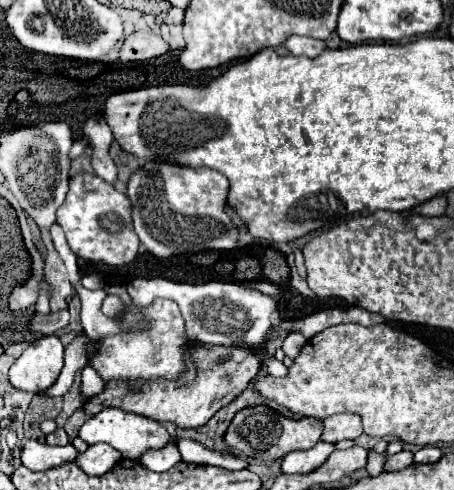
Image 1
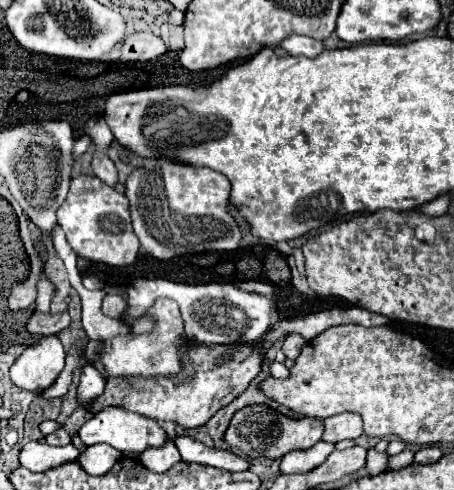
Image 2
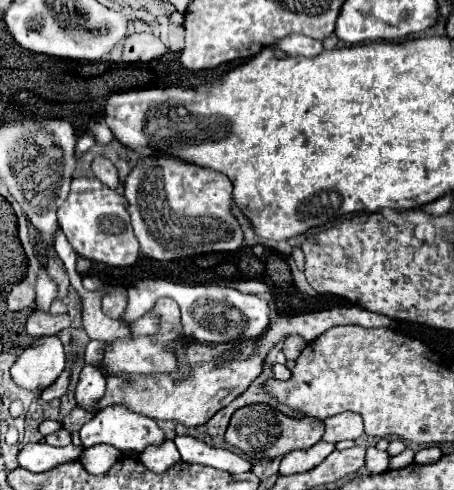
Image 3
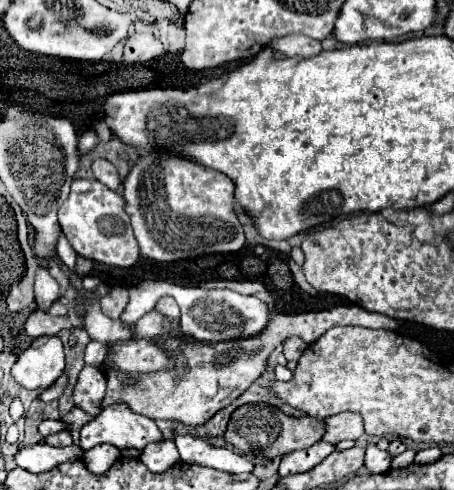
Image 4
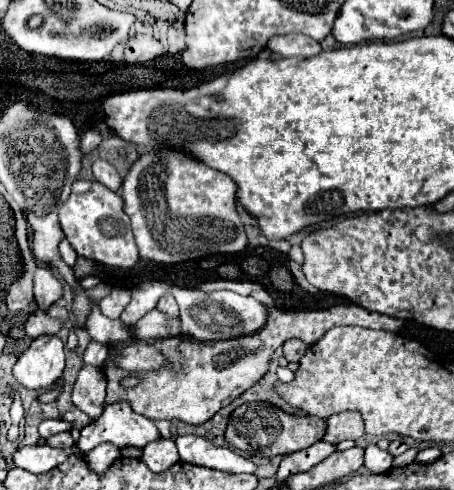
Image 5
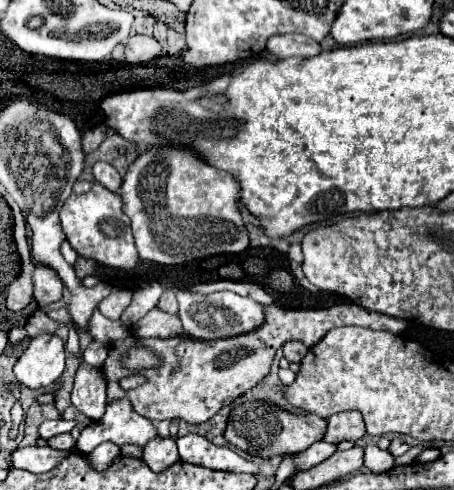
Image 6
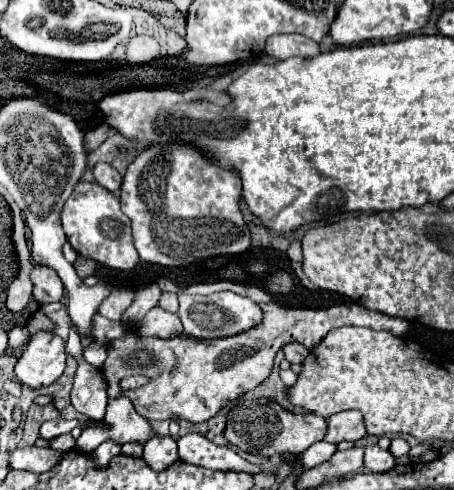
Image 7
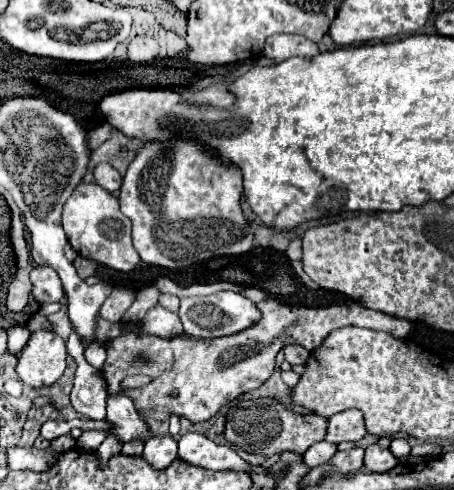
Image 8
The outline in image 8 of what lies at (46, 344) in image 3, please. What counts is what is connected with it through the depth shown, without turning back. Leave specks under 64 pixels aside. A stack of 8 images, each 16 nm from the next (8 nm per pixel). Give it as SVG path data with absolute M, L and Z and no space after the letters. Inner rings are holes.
M38 330L30 336L28 344L24 346L16 364L16 374L24 384L32 388L42 388L54 384L62 376L64 368L64 340L52 330Z

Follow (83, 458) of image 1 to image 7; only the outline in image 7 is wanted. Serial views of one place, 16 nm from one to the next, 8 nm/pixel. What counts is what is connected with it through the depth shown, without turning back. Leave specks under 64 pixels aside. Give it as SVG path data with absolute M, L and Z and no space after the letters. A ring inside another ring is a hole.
M106 440L94 452L90 452L90 458L96 464L96 468L106 468L110 464L110 460L114 456L118 456L118 454L120 454L120 446L116 442L112 442L112 440Z

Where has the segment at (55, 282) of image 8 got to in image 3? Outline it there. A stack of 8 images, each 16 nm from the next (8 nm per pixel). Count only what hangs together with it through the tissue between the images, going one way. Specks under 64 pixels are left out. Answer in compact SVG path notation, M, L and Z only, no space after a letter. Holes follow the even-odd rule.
M40 270L38 282L36 282L36 308L42 312L48 312L52 304L52 300L56 298L56 284L52 282L52 278L46 274L46 270Z

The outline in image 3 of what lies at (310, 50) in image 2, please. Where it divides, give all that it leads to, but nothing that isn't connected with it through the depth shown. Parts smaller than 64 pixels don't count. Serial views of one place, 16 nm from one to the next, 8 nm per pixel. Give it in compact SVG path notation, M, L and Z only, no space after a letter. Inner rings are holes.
M302 34L286 36L284 40L280 40L276 44L276 48L286 52L288 56L306 56L306 58L314 58L316 54L320 54L324 50L320 40L314 40L314 38L302 36Z

